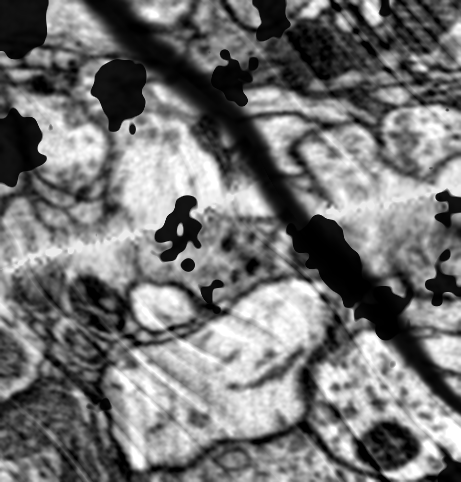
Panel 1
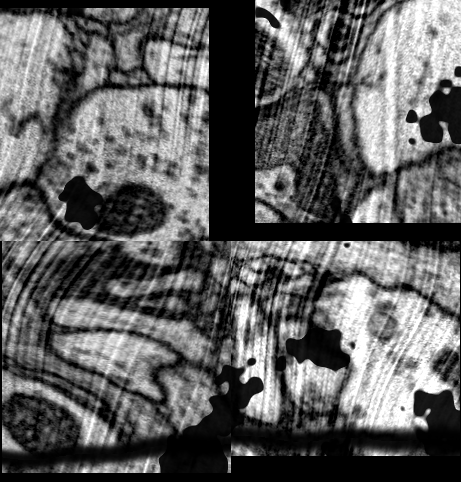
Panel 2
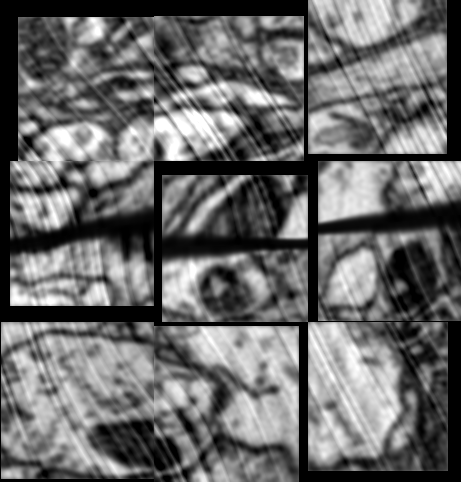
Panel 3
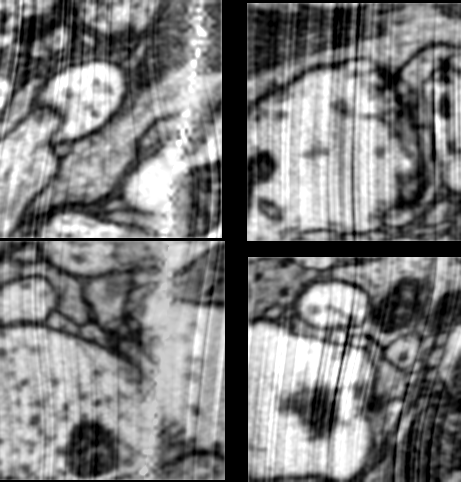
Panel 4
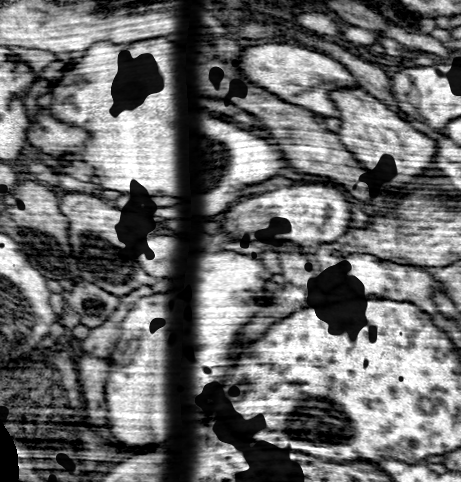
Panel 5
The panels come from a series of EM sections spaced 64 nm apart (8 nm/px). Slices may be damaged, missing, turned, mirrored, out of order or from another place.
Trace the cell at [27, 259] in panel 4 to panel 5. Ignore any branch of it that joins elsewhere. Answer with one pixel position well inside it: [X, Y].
[360, 220]

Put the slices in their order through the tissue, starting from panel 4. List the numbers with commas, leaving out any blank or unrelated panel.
4, 5, 2, 1, 3

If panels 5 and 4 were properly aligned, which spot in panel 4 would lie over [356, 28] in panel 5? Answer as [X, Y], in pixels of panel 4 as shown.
[52, 32]

